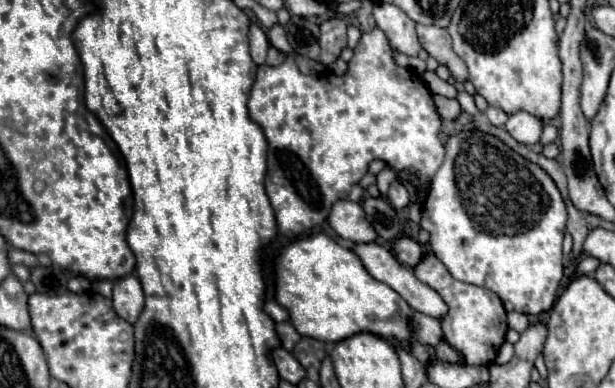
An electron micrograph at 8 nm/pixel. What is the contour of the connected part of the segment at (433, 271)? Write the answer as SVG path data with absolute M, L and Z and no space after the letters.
M425 252L419 266L413 268L413 274L427 286L431 286L447 304L447 314L439 318L441 328L443 328L443 340L461 352L463 364L465 366L489 366L495 362L495 356L505 342L505 332L507 332L507 314L505 308L499 300L499 296L487 288L479 288L467 282L455 280L443 262L435 258L435 254Z

